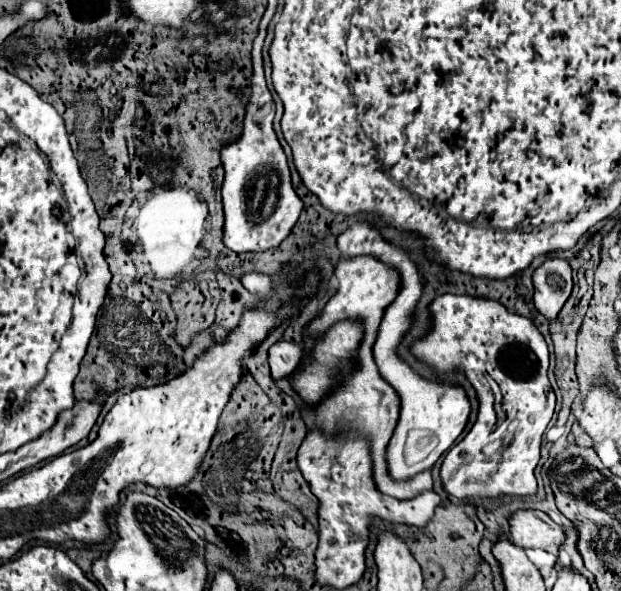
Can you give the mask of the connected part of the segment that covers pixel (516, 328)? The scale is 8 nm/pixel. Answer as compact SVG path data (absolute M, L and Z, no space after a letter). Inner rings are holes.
M452 293L438 295L430 303L430 317L432 317L432 321L430 321L426 335L414 339L410 353L424 367L434 371L436 375L456 373L456 369L462 371L466 375L466 379L472 383L472 387L476 389L478 403L480 403L478 417L476 417L472 431L458 445L454 445L448 451L448 455L442 463L440 479L442 479L444 491L460 501L474 499L474 497L492 499L492 497L500 497L500 495L534 495L538 491L534 469L540 461L542 435L554 415L554 409L556 409L556 395L548 381L550 357L548 357L548 345L546 345L544 337L528 317L510 313L500 301L494 301L488 297L452 295Z

